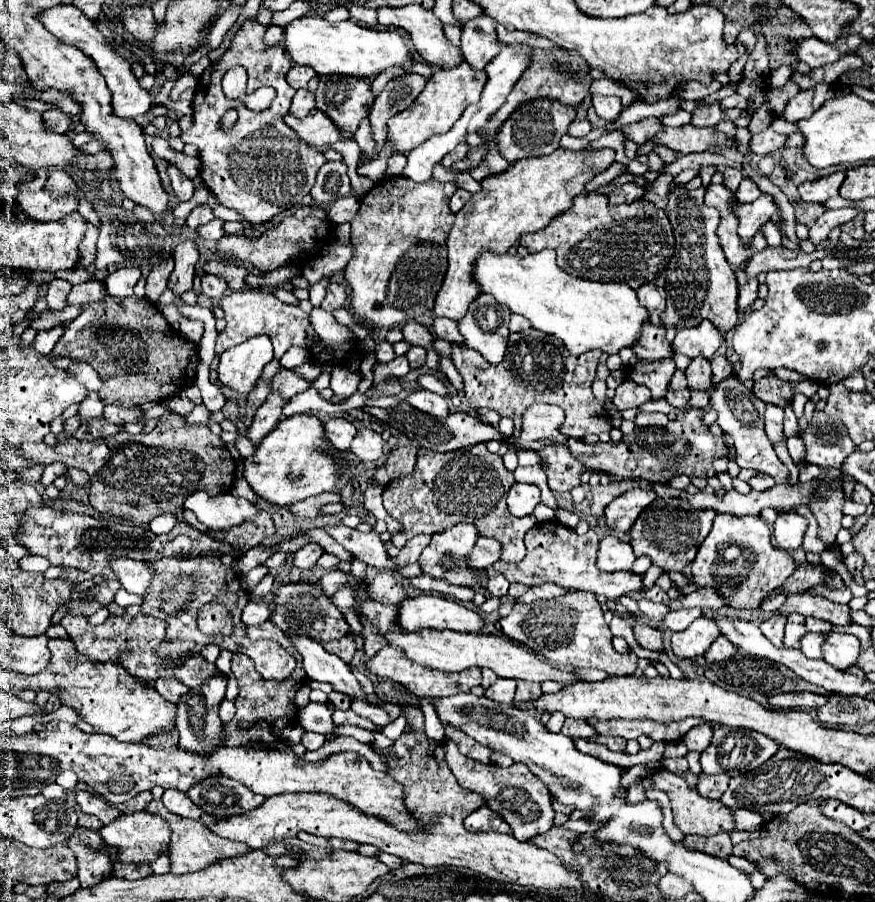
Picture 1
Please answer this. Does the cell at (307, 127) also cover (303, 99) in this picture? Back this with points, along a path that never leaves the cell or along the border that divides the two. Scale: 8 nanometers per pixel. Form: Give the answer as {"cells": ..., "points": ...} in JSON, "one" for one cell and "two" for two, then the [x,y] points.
{"cells":"two","points":[[289,113],[293,114],[296,118],[302,119],[308,116],[308,114],[315,107]]}

